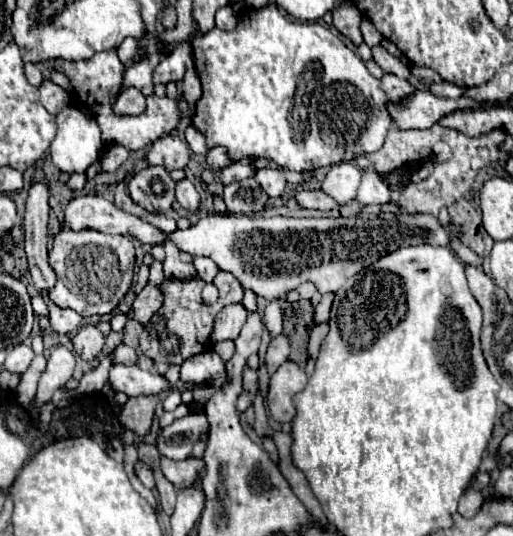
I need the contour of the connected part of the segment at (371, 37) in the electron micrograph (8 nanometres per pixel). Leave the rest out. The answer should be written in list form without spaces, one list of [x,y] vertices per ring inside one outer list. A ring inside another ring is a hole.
[[[363,19],[363,23],[361,23],[361,33],[363,33],[363,41],[365,41],[369,47],[379,45],[381,39],[383,39],[383,35],[373,27],[373,23],[371,23],[369,19]]]

